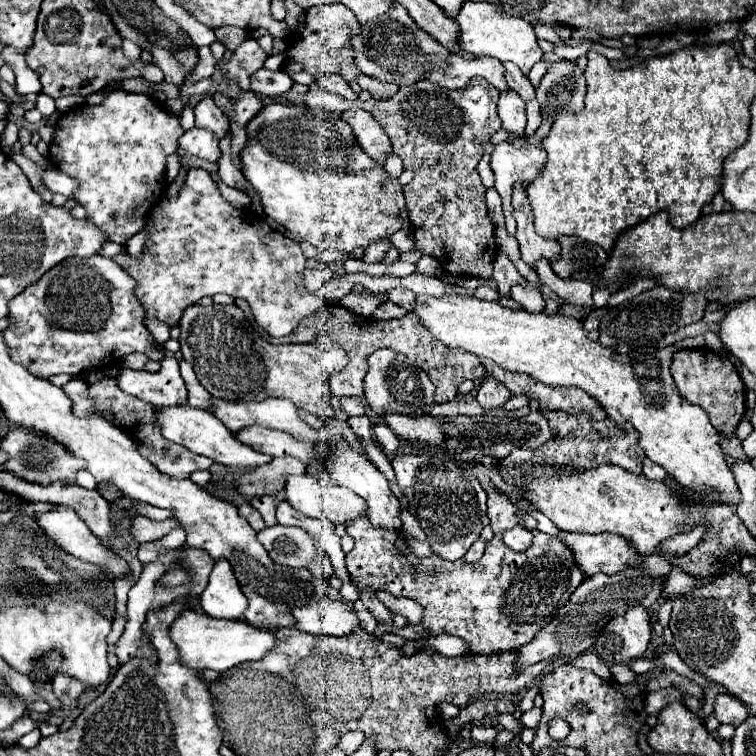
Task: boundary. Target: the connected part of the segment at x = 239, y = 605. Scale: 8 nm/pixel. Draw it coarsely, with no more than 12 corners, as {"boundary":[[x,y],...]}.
{"boundary":[[227,560],[215,562],[201,606],[213,618],[243,616],[247,598]]}

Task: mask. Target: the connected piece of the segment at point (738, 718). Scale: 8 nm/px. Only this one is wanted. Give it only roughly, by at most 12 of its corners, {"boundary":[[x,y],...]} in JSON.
{"boundary":[[719,694],[715,714],[721,724],[739,726],[749,710],[741,700]]}

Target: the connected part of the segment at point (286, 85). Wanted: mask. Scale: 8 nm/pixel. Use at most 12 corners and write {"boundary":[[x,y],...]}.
{"boundary":[[257,70],[251,90],[279,96],[289,92],[293,80],[287,72]]}

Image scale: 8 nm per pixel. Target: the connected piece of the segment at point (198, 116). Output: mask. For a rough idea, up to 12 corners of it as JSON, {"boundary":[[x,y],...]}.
{"boundary":[[211,96],[195,106],[195,126],[217,140],[231,134],[231,124]]}

